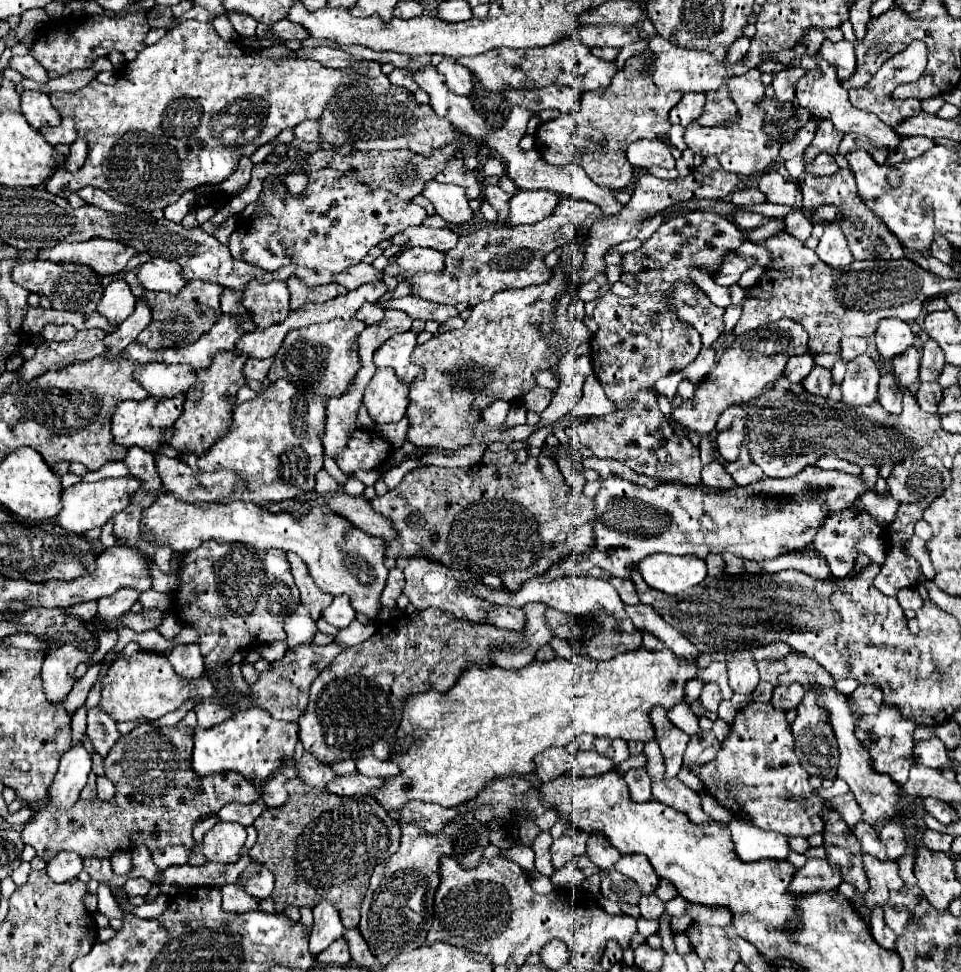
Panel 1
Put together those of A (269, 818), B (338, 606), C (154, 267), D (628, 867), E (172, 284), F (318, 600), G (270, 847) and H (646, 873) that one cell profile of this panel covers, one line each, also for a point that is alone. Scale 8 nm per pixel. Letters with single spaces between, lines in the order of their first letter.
A G
B
C E
D H
F

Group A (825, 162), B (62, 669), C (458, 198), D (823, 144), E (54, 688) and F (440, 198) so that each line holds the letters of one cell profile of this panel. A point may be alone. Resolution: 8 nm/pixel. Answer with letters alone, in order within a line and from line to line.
A
B E
C F
D

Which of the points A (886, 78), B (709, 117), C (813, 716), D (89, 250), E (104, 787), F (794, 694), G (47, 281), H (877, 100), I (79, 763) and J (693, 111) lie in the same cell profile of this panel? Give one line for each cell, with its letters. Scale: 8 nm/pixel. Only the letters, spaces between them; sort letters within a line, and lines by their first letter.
A H
B
C
D
E
F
G
I
J

